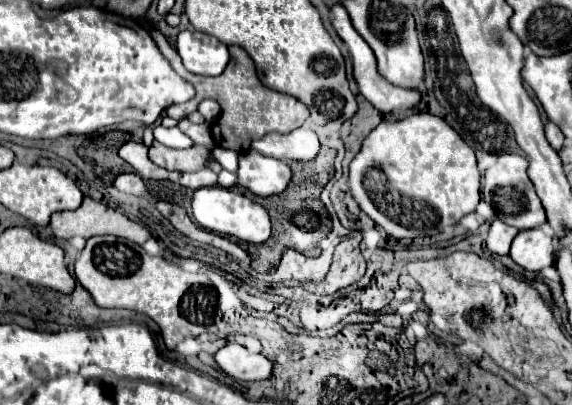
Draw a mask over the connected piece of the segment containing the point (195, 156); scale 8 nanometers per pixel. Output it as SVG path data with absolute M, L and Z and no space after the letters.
M154 142L150 146L148 156L156 166L174 172L198 172L202 168L210 168L215 173L219 173L222 170L218 162L208 159L209 151L206 148L196 148L196 146L186 150L172 150Z

